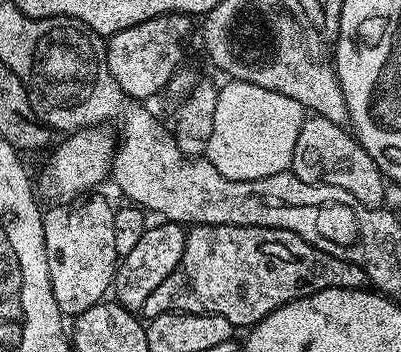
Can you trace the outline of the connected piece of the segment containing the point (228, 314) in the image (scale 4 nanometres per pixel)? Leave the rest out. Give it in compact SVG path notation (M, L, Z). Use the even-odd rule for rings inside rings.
M196 224L187 231L184 254L176 270L172 270L172 274L168 274L168 278L164 278L164 282L160 282L156 290L152 290L140 312L147 321L169 312L220 314L220 318L228 318L235 329L249 330L259 324L269 312L293 300L329 288L366 288L367 284L361 266L344 262L344 258L336 258L332 254L324 254L304 242L304 238L283 228Z

